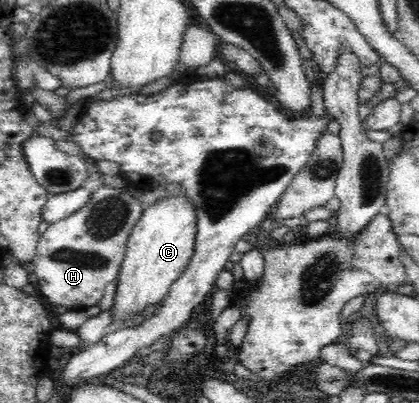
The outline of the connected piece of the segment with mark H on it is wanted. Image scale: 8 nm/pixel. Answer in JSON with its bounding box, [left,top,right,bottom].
[32,184,144,310]

